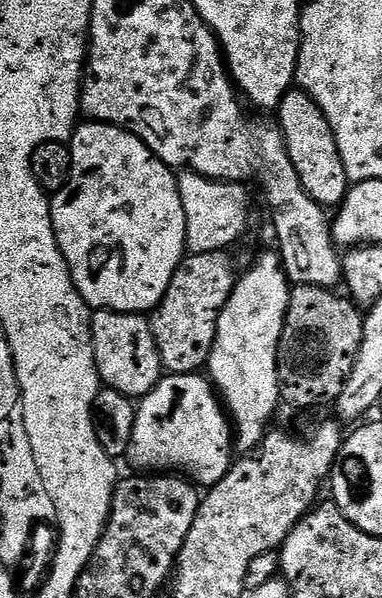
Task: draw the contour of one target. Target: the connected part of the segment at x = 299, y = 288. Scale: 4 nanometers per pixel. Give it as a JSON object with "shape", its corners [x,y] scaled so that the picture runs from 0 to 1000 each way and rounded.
{"shape":[[[812,475],[775,477],[757,490],[757,510],[746,527],[741,559],[725,587],[725,624],[736,640],[736,667],[767,682],[830,682],[838,676],[869,677],[898,659],[898,645],[914,637],[929,599],[950,572],[948,517],[921,500],[890,495],[890,487],[838,482]]]}

